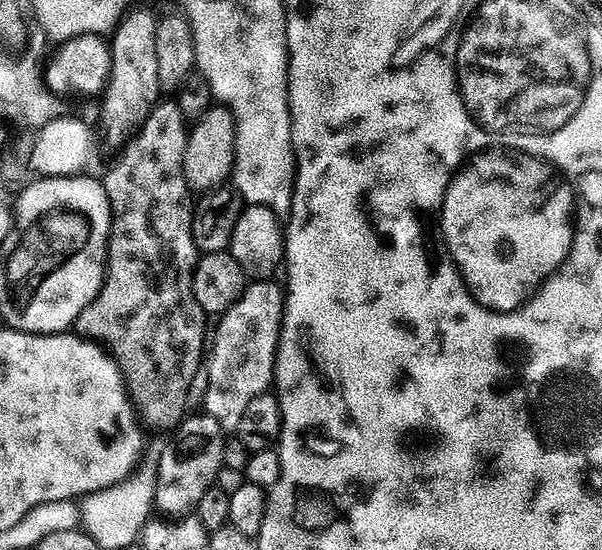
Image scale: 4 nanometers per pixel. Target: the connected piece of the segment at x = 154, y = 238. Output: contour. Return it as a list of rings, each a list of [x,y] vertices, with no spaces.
[[[158,102],[142,117],[137,125],[136,131],[121,145],[118,157],[110,164],[110,169],[100,176],[102,189],[108,199],[110,199],[110,240],[106,244],[106,279],[102,282],[102,289],[80,310],[80,314],[74,319],[72,328],[79,336],[87,337],[99,344],[109,352],[110,357],[118,363],[118,368],[122,372],[122,381],[126,384],[126,393],[130,395],[130,400],[134,403],[134,411],[138,413],[138,419],[143,425],[151,424],[154,428],[173,429],[175,425],[183,419],[186,408],[186,395],[190,392],[190,383],[194,380],[194,375],[199,375],[204,364],[204,345],[208,340],[208,324],[206,328],[207,313],[196,302],[192,294],[192,274],[200,255],[198,247],[192,242],[192,230],[190,229],[190,218],[192,215],[192,204],[186,195],[188,189],[184,178],[184,146],[186,145],[186,134],[188,131],[188,121],[183,116],[177,103]]]

